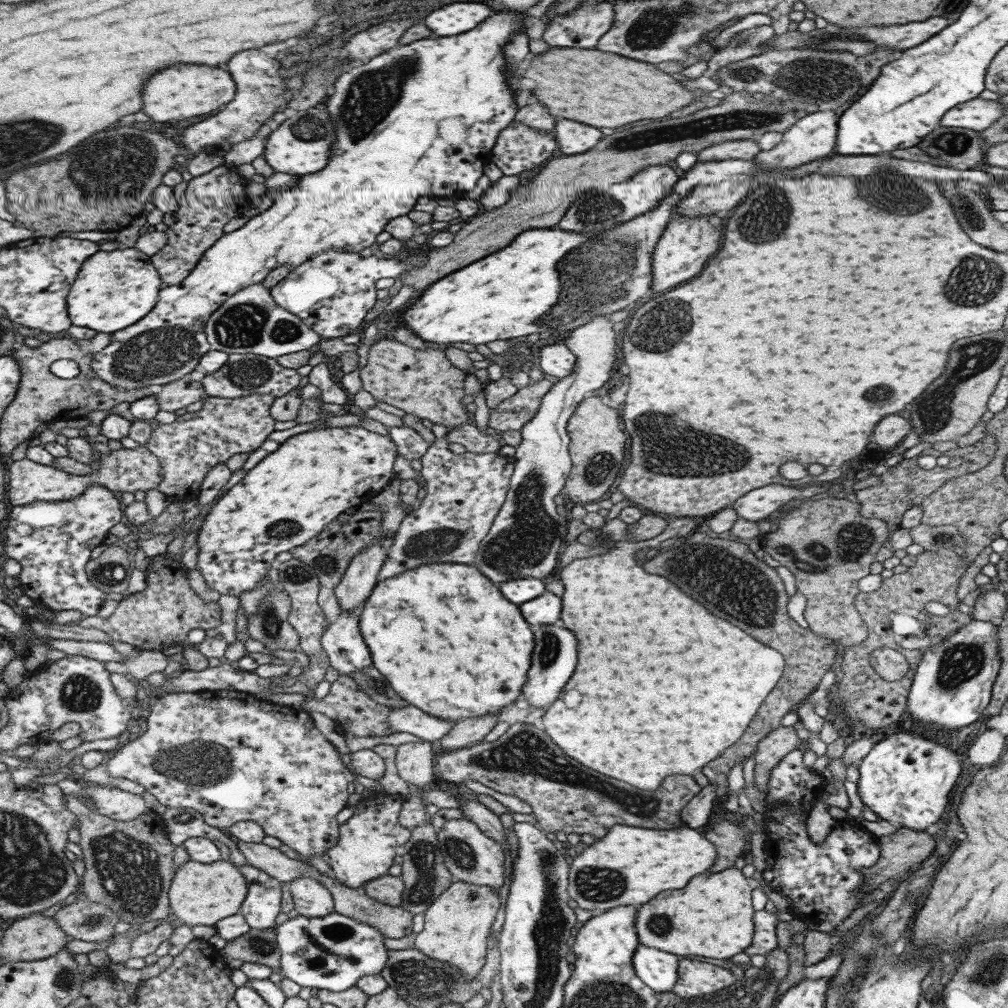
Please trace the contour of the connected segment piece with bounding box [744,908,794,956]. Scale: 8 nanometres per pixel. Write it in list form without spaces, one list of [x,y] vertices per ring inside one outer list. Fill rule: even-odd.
[[[789,908],[773,913],[766,912],[764,909],[753,912],[752,944],[744,952],[748,956],[753,954],[766,955],[771,950],[777,949],[777,938],[775,936],[777,922],[789,922],[793,919],[793,913]]]

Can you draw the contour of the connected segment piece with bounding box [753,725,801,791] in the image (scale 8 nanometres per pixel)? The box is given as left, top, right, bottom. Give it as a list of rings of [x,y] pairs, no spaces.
[[[777,726],[770,731],[757,744],[754,750],[754,784],[759,790],[767,790],[767,780],[769,780],[769,770],[785,755],[795,750],[800,744],[799,738],[795,734],[795,729],[791,726]]]

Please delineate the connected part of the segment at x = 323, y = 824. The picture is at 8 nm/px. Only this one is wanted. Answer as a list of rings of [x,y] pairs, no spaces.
[[[212,689],[211,691],[197,691],[192,693],[167,693],[151,706],[149,715],[145,719],[145,728],[131,741],[121,745],[114,753],[106,756],[102,763],[109,776],[126,778],[131,782],[137,782],[155,796],[159,804],[169,808],[193,809],[204,820],[204,824],[216,829],[227,828],[240,821],[256,823],[264,833],[264,836],[277,838],[279,842],[291,848],[299,857],[299,862],[307,863],[309,857],[325,856],[336,843],[339,837],[338,824],[335,816],[340,810],[347,807],[347,786],[357,784],[355,776],[345,766],[340,754],[335,747],[323,737],[319,730],[315,729],[309,714],[303,709],[291,708],[291,704],[282,701],[280,704],[261,701],[252,693],[237,691],[235,689]]]

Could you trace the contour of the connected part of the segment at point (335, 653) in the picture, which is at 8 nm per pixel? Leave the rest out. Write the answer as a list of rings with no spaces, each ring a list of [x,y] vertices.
[[[360,604],[353,612],[340,611],[337,620],[329,623],[319,637],[327,663],[338,674],[349,676],[349,673],[372,666],[367,645],[359,633],[358,616],[362,609]]]

